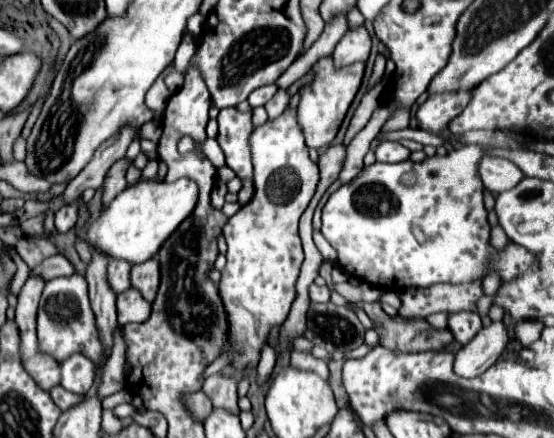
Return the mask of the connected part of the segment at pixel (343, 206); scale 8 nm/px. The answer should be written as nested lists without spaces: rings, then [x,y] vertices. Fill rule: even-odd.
[[[466,144],[446,156],[432,156],[422,162],[404,160],[398,164],[372,164],[342,188],[338,188],[322,208],[322,234],[338,252],[338,266],[368,284],[384,290],[404,292],[406,288],[428,288],[438,282],[470,282],[486,276],[488,270],[498,270],[502,282],[516,278],[530,266],[538,264],[538,256],[530,254],[518,244],[508,244],[488,266],[488,258],[494,254],[490,248],[490,224],[482,202],[482,182],[476,174],[476,162],[492,150],[490,144]]]

